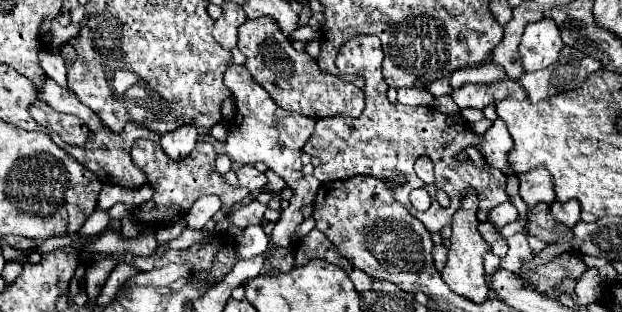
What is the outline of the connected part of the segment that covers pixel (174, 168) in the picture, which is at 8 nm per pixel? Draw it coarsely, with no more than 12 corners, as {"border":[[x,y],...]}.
{"border":[[138,139],[132,159],[154,197],[134,209],[150,227],[172,225],[202,195],[232,211],[250,193],[214,167],[210,143],[176,163]]}

